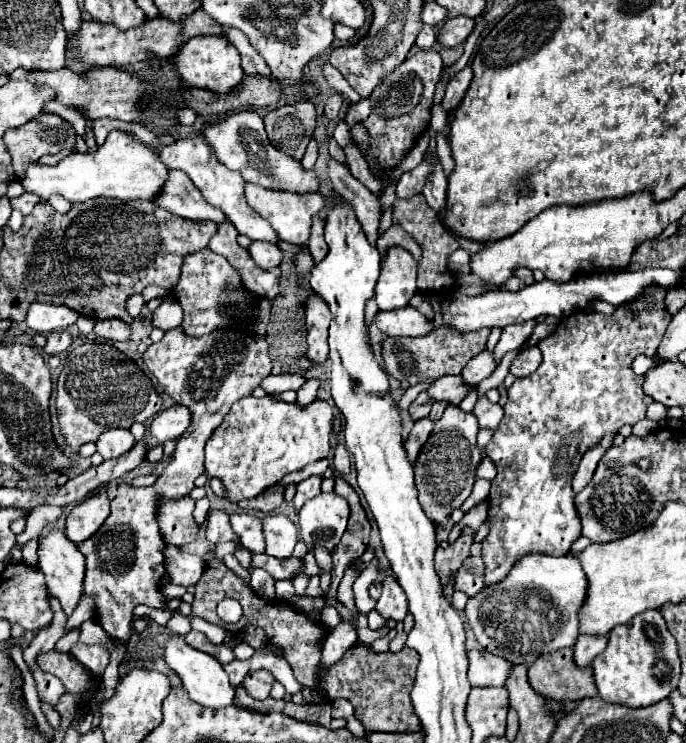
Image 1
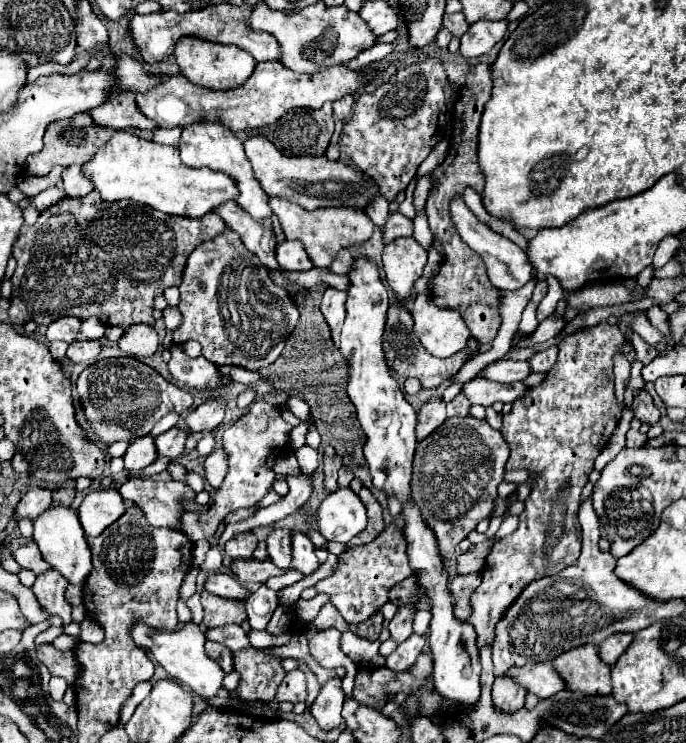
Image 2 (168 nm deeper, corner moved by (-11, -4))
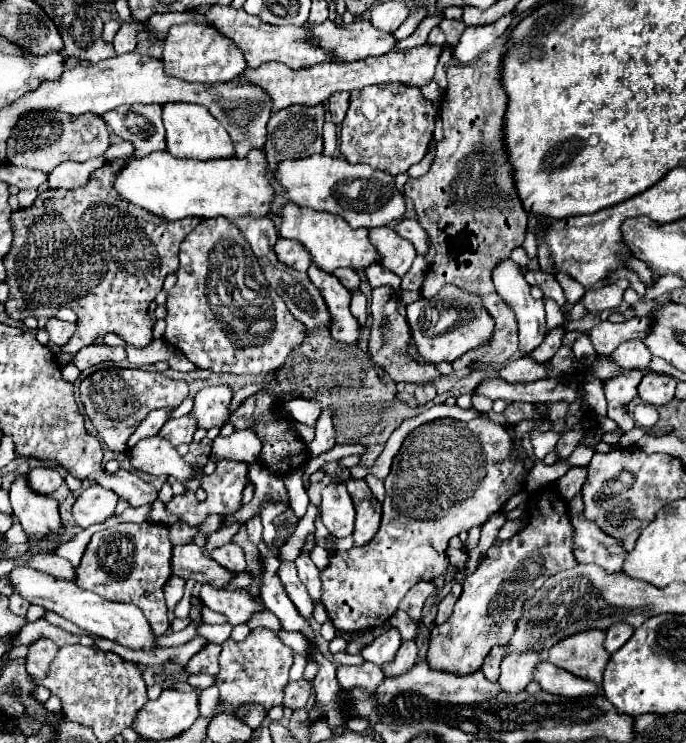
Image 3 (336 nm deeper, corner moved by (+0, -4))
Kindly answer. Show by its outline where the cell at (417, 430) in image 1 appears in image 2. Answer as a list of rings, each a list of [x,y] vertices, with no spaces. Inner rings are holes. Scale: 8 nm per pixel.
[[[431,398],[417,416],[417,440],[425,440],[445,422],[445,418],[445,402],[441,398]]]

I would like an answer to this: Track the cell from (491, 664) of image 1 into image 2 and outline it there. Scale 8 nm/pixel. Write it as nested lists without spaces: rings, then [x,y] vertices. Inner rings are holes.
[[[525,664],[523,668],[511,668],[505,672],[505,676],[517,684],[523,684],[527,692],[533,692],[539,698],[553,696],[565,688],[561,676],[553,670],[551,664]]]

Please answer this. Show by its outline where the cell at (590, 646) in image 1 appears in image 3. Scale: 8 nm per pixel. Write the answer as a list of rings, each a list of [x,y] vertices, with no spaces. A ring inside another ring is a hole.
[[[612,624],[612,628],[608,628],[606,632],[606,642],[604,642],[604,648],[612,654],[616,650],[620,650],[628,638],[632,636],[634,628],[628,628],[628,624]]]

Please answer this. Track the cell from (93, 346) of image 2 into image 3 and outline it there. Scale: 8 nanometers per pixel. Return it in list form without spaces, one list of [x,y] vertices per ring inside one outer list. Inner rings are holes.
[[[92,344],[82,348],[76,358],[74,358],[74,366],[78,366],[80,370],[86,370],[90,366],[96,366],[100,362],[124,362],[126,360],[126,350],[122,346],[108,346],[108,344]]]

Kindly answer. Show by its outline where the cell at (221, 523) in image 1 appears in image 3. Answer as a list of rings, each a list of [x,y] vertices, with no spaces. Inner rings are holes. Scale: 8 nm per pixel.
[[[230,542],[230,544],[224,544],[222,548],[216,548],[214,554],[212,554],[212,558],[214,558],[220,566],[228,568],[232,574],[240,574],[240,572],[246,570],[244,552],[242,552],[236,544],[232,544],[232,542]]]

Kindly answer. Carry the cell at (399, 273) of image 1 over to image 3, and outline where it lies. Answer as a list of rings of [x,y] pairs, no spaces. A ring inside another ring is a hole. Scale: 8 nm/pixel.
[[[392,226],[372,228],[368,236],[370,236],[370,242],[376,244],[382,256],[382,266],[398,276],[404,276],[412,266],[412,260],[416,258],[416,250],[412,242],[398,236]]]

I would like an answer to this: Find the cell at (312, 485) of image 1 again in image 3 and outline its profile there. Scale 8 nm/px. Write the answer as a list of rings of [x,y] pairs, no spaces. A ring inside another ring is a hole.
[[[326,408],[326,410],[322,410],[322,414],[318,418],[316,438],[314,438],[314,442],[308,444],[310,458],[330,450],[334,444],[336,444],[336,432],[334,432],[334,424],[332,424],[332,410]]]

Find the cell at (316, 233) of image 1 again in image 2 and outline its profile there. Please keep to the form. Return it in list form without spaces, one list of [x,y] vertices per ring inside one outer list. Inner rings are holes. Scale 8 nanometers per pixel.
[[[343,248],[343,252],[337,252],[335,260],[331,262],[329,270],[333,274],[345,274],[351,270],[351,264],[353,264],[353,256],[351,256],[351,250],[349,248]]]

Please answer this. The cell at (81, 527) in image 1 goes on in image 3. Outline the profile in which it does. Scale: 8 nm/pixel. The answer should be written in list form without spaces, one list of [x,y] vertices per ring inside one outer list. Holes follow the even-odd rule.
[[[92,484],[90,488],[86,488],[78,496],[78,500],[72,508],[72,516],[74,516],[74,520],[80,528],[88,528],[88,526],[100,524],[108,516],[112,516],[116,504],[118,504],[118,494],[116,492],[106,490],[98,484]]]

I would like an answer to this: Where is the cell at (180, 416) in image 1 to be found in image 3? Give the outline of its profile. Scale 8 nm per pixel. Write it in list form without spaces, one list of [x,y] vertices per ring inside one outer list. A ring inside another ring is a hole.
[[[228,384],[220,386],[206,386],[194,398],[194,410],[190,412],[198,420],[198,428],[222,428],[230,418],[230,402],[232,402],[232,388]]]

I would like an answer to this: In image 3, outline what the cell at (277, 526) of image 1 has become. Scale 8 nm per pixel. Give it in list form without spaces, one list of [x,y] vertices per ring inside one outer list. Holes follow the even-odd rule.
[[[300,554],[296,560],[296,568],[298,568],[298,576],[302,580],[302,584],[308,588],[310,596],[314,602],[322,602],[322,582],[320,582],[320,570],[314,566],[314,562],[310,560],[308,554]]]

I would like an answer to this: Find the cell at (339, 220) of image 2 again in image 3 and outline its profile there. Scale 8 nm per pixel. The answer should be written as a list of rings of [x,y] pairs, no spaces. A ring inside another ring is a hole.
[[[286,204],[282,208],[282,226],[280,236],[298,240],[310,254],[312,260],[326,272],[334,272],[336,268],[352,268],[352,270],[366,270],[372,264],[380,264],[380,254],[376,252],[374,244],[368,240],[366,228],[350,228],[344,218],[334,216],[330,212],[320,212],[312,208],[300,208],[296,204]]]

